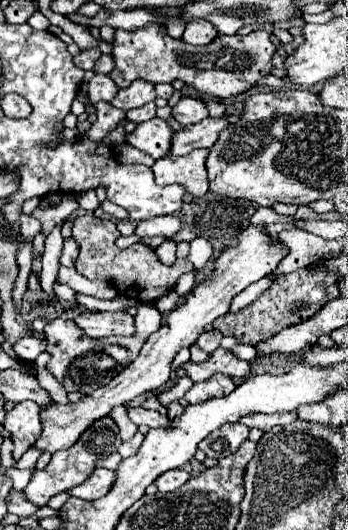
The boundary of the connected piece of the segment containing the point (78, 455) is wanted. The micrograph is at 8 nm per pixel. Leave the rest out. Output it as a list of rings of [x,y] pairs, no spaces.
[[[110,416],[100,418],[98,422],[94,422],[90,426],[90,430],[86,430],[86,434],[82,434],[82,438],[74,446],[70,446],[68,450],[60,450],[58,454],[52,456],[50,464],[44,470],[34,472],[30,484],[24,488],[24,496],[30,502],[34,502],[36,506],[48,504],[50,496],[56,496],[56,494],[60,494],[64,490],[72,490],[74,486],[82,484],[84,478],[90,478],[90,474],[94,472],[96,464],[100,460],[106,460],[110,454],[118,452],[118,446],[120,444],[122,444],[122,438],[120,438],[120,432],[118,432],[116,422]]]

